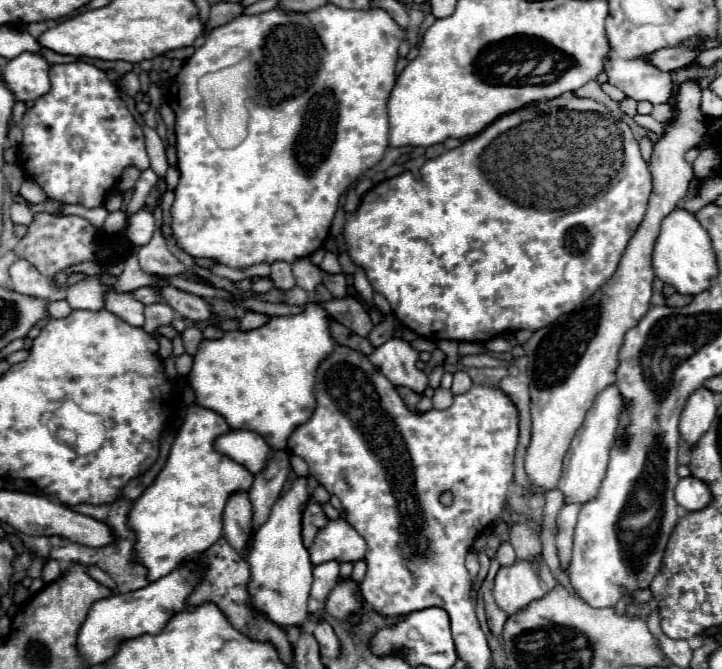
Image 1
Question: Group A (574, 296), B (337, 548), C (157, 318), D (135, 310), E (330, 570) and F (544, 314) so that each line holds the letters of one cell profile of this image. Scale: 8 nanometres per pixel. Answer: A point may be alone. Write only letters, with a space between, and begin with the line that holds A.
A F
B
C
D
E

